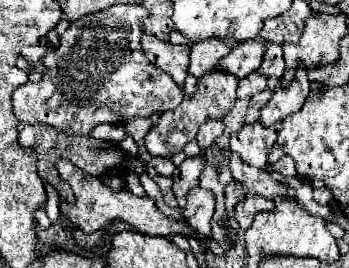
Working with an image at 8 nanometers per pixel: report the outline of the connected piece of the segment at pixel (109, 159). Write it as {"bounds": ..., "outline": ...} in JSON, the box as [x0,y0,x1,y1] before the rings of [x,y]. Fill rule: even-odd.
{"bounds":[20,125,128,203],"outline":[[[28,125],[20,131],[20,145],[36,155],[36,161],[38,161],[38,175],[50,183],[54,189],[58,189],[58,193],[62,195],[64,201],[70,201],[74,203],[74,193],[68,191],[68,183],[62,181],[62,177],[58,175],[58,169],[56,169],[56,161],[58,159],[68,159],[72,161],[74,165],[78,165],[80,169],[100,177],[104,175],[106,171],[110,169],[118,169],[120,173],[128,173],[128,157],[126,153],[122,151],[120,145],[116,143],[108,143],[108,141],[102,141],[102,139],[96,139],[96,137],[74,137],[74,135],[64,135],[64,133],[58,133],[50,127],[40,127],[40,125]]]}

